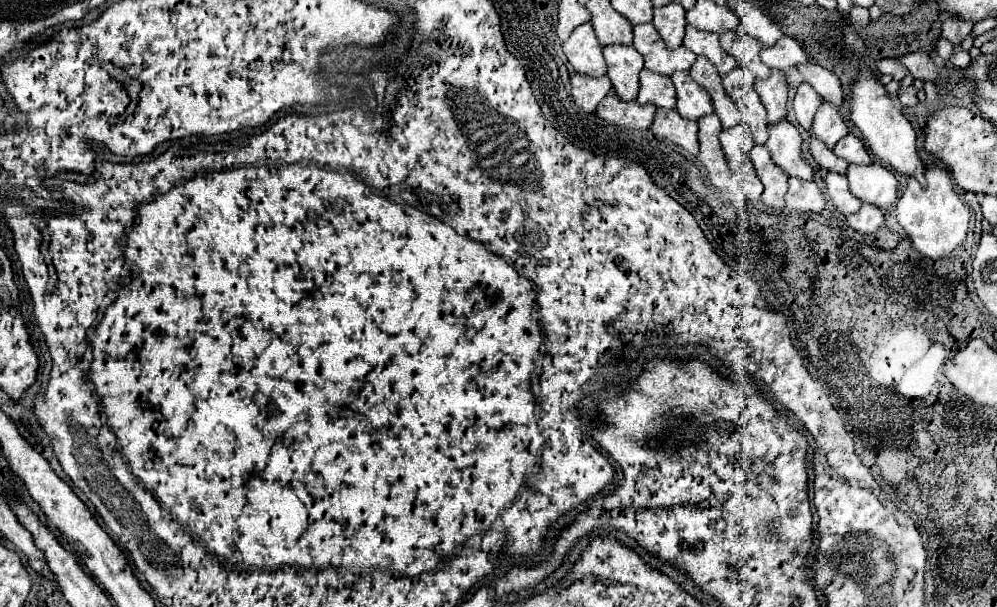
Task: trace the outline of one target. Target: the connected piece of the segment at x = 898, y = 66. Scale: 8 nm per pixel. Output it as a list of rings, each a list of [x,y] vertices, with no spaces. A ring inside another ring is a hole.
[[[881,59],[881,61],[877,61],[877,67],[881,73],[891,75],[895,81],[901,81],[909,73],[907,67],[899,59]]]

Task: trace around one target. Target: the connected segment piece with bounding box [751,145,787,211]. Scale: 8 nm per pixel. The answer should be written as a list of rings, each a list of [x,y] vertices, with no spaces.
[[[757,145],[751,149],[751,161],[757,169],[757,177],[761,179],[765,191],[761,195],[761,201],[777,211],[785,209],[785,193],[787,193],[787,175],[771,161],[769,151],[763,145]]]

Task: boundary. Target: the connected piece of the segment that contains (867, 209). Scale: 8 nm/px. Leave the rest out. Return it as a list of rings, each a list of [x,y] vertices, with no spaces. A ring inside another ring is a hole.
[[[863,203],[861,209],[859,209],[859,213],[857,215],[849,215],[847,221],[849,221],[849,225],[855,231],[859,231],[863,235],[873,235],[873,233],[879,231],[879,227],[883,225],[885,217],[883,217],[883,211],[879,207]]]

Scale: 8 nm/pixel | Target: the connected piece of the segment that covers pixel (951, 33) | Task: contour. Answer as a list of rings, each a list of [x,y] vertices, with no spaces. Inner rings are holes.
[[[943,19],[943,23],[941,23],[941,35],[947,39],[947,41],[951,41],[953,43],[953,47],[959,47],[963,41],[965,41],[965,37],[971,33],[971,27],[973,27],[973,23],[963,23],[963,21],[959,21],[959,19]]]

